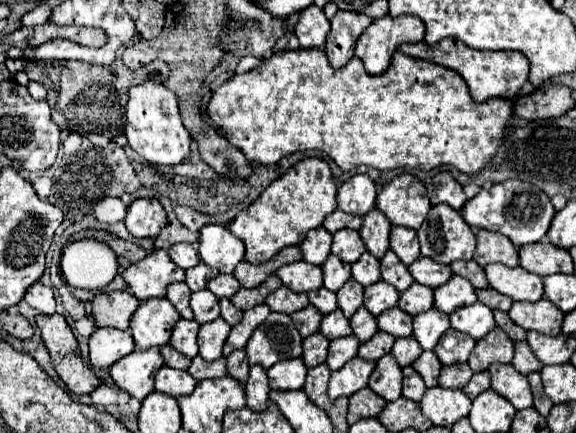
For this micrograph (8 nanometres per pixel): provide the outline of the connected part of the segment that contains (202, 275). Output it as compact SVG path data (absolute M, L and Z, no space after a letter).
M199 263L199 265L195 265L195 267L191 267L191 269L187 271L187 279L185 279L185 283L189 285L191 291L201 291L201 289L205 289L207 281L213 279L215 275L219 275L217 269L211 269L209 265Z

